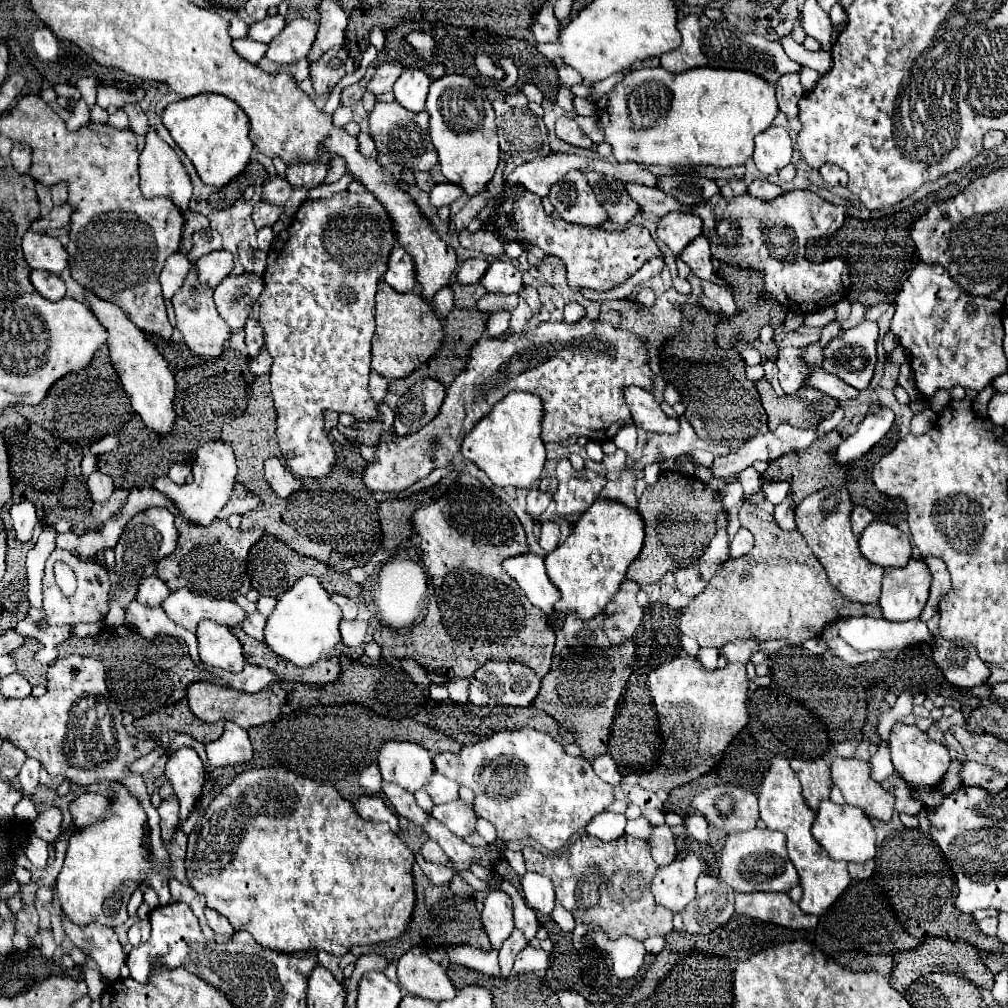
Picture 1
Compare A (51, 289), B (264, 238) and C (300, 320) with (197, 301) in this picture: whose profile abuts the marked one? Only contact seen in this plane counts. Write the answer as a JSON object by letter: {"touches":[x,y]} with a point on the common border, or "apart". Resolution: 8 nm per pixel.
{"A":"apart","B":"apart","C":"apart"}

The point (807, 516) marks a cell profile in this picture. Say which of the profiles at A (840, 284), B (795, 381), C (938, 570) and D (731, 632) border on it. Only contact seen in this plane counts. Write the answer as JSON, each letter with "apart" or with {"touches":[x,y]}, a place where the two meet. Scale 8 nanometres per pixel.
{"A":"apart","B":"apart","C":"apart","D":{"touches":[827,573]}}

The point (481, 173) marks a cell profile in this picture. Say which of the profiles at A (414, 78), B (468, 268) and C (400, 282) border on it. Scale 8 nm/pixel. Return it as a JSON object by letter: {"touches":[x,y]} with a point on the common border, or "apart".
{"A":{"touches":[426,94]},"B":"apart","C":"apart"}

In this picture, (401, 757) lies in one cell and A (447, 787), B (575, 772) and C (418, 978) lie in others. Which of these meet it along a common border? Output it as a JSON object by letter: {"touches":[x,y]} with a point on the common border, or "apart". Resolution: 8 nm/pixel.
{"A":{"touches":[429,778]},"B":{"touches":[432,762]},"C":"apart"}

